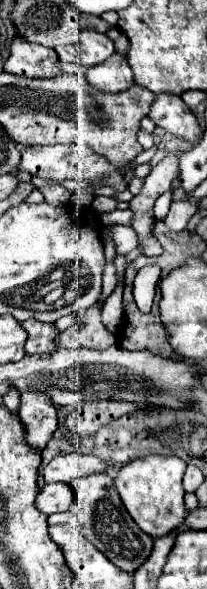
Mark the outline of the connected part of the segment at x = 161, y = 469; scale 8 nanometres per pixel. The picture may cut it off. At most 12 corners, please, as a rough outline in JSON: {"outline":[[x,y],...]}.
{"outline":[[176,456],[122,466],[114,486],[132,520],[152,538],[184,526]]}

